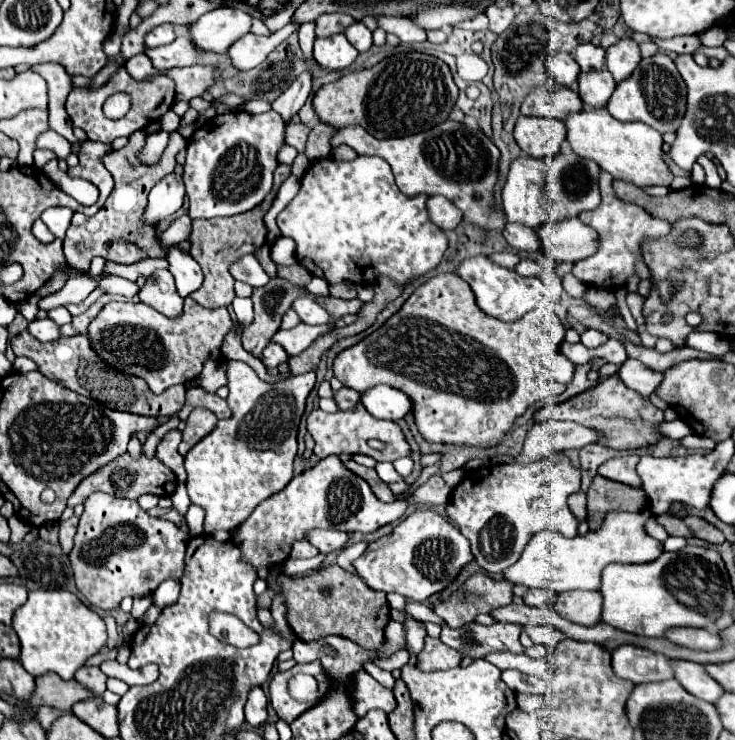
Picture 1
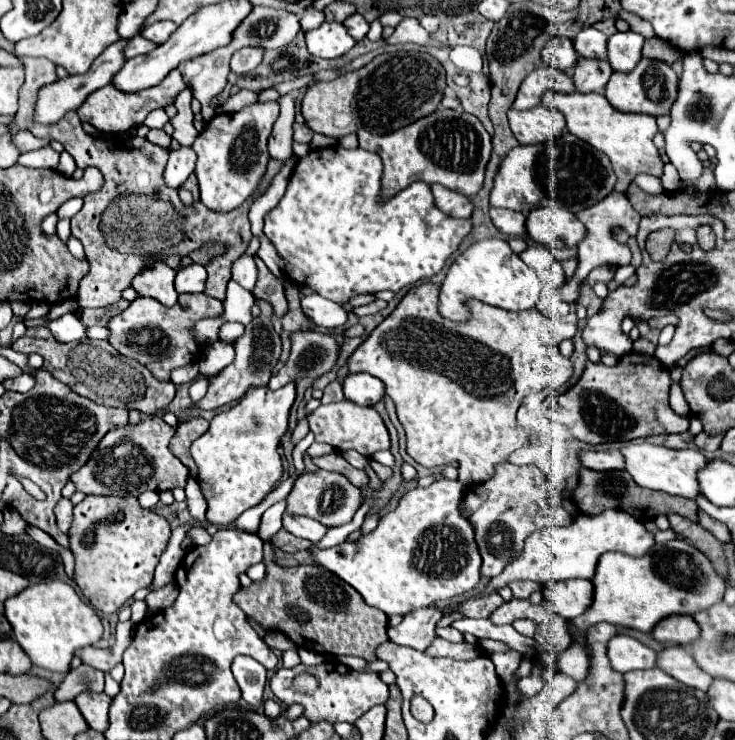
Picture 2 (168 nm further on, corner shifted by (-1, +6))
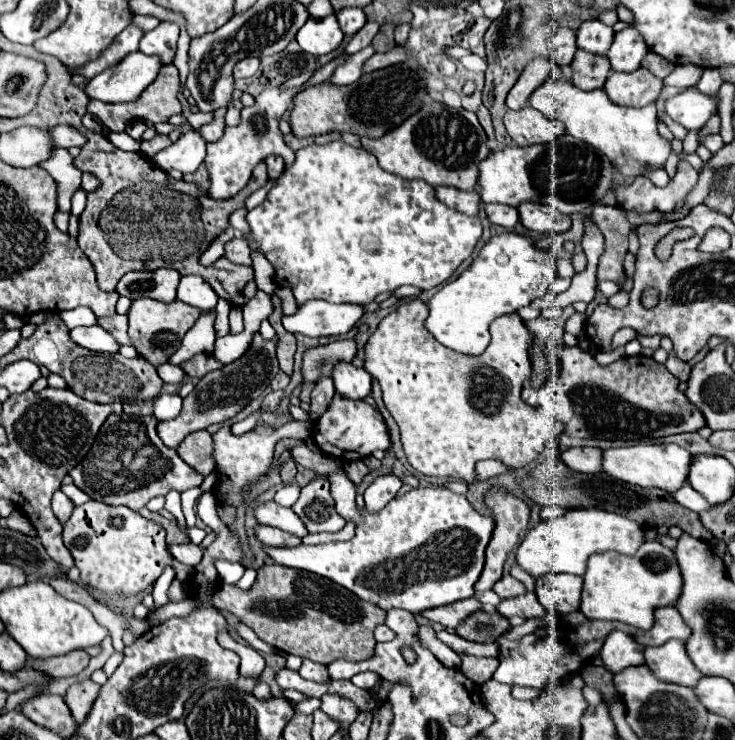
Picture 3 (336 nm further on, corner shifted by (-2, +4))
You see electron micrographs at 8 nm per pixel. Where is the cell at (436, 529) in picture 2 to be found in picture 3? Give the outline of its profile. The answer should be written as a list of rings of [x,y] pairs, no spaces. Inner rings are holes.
[[[337,471],[331,475],[331,493],[335,499],[337,513],[345,519],[353,519],[357,523],[357,533],[353,539],[345,543],[323,543],[323,545],[299,545],[299,547],[267,547],[267,555],[275,559],[275,563],[293,567],[293,569],[303,569],[317,573],[321,577],[331,579],[333,583],[349,589],[355,593],[359,599],[373,603],[381,607],[383,611],[389,611],[393,607],[411,611],[411,613],[421,613],[433,607],[441,607],[447,603],[455,603],[467,597],[473,597],[475,589],[473,585],[477,583],[483,561],[485,561],[485,547],[491,539],[493,531],[493,519],[479,515],[471,503],[467,501],[465,495],[453,493],[445,487],[417,487],[407,491],[405,495],[397,495],[395,499],[389,501],[389,505],[377,513],[371,515],[367,511],[357,511],[355,507],[355,487],[347,479],[345,471]]]

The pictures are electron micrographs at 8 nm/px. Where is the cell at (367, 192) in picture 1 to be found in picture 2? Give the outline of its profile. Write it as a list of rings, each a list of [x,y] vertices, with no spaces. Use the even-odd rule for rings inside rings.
[[[336,145],[312,149],[306,157],[298,159],[284,197],[264,215],[264,235],[282,257],[284,277],[290,283],[306,285],[314,293],[344,305],[354,295],[378,293],[384,289],[400,291],[406,285],[420,283],[442,271],[446,259],[472,231],[472,219],[456,219],[442,213],[434,203],[428,183],[412,183],[390,201],[378,203],[380,177],[380,157],[360,147],[344,149]]]

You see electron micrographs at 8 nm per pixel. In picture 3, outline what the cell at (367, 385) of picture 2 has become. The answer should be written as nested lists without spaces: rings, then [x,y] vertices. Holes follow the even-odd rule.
[[[337,363],[333,369],[333,381],[339,395],[347,399],[365,399],[371,395],[371,375],[365,369],[357,369],[351,363]]]

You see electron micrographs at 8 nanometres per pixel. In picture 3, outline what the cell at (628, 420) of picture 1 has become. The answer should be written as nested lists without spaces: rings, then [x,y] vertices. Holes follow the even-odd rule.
[[[553,341],[547,343],[549,357],[555,363],[555,375],[545,385],[545,395],[549,399],[553,415],[565,425],[565,435],[569,437],[581,437],[581,439],[633,439],[633,441],[647,441],[647,439],[659,439],[665,435],[675,433],[687,433],[687,431],[699,431],[705,425],[703,415],[687,401],[685,393],[677,389],[679,381],[673,377],[665,365],[655,363],[653,357],[635,355],[635,357],[623,357],[607,367],[601,367],[589,353],[575,347],[557,347]]]

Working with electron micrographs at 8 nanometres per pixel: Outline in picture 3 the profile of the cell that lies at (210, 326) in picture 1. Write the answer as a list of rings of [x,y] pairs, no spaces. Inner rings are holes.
[[[137,299],[131,303],[129,309],[129,339],[139,353],[139,357],[147,359],[153,367],[159,367],[163,363],[169,363],[169,357],[179,349],[183,335],[193,327],[193,323],[199,319],[203,311],[197,307],[191,307],[183,301],[173,303],[161,303],[155,299]]]

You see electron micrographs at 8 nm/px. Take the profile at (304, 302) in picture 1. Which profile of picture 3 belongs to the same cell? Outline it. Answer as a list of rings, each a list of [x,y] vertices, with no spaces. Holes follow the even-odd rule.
[[[311,299],[303,303],[295,315],[285,315],[283,327],[291,333],[303,333],[309,337],[345,335],[361,315],[361,305],[331,305],[321,299]]]

